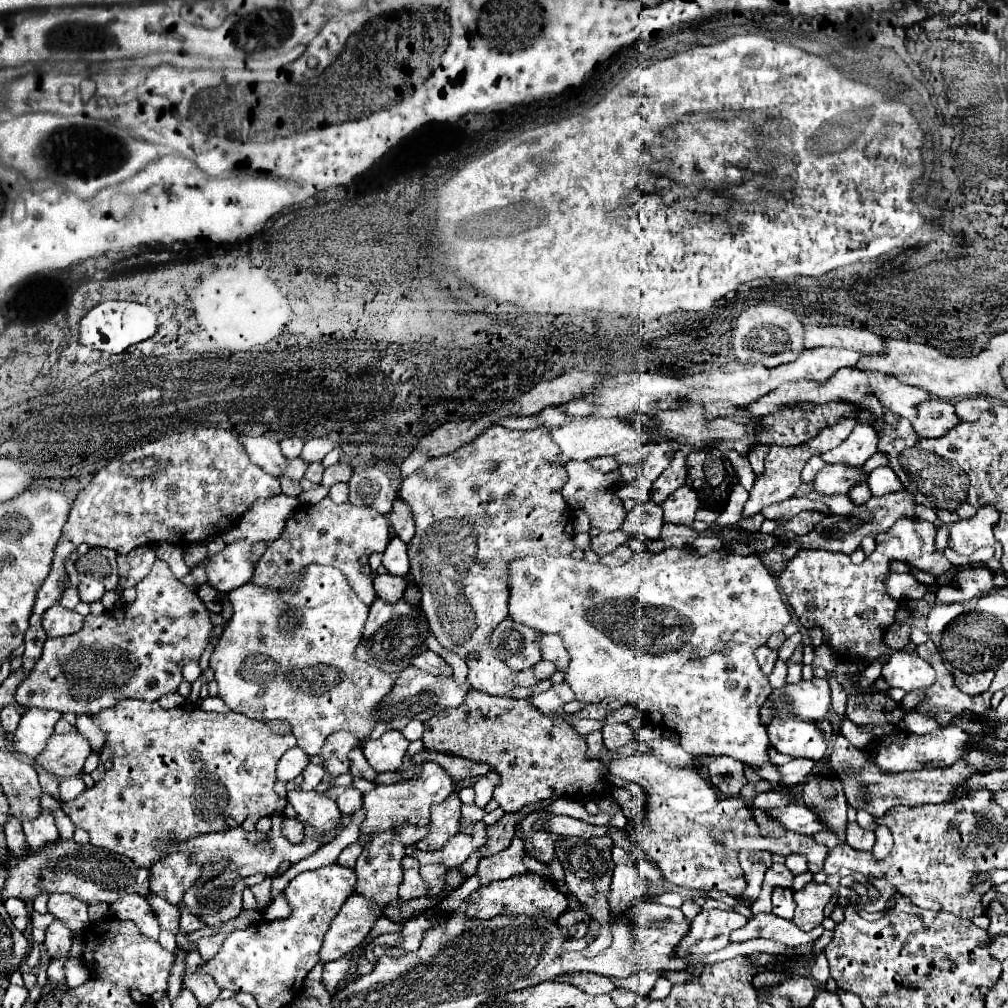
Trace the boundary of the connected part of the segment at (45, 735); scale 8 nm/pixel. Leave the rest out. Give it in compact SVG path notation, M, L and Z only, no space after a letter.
M27 709L21 717L21 723L15 731L15 751L27 755L27 757L37 757L41 747L49 741L55 723L61 719L59 711L51 709Z

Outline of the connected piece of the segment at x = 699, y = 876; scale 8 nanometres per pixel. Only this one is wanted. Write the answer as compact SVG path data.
M603 749L599 759L607 763L613 777L639 783L647 791L647 815L633 829L637 845L645 851L663 877L685 889L719 889L727 895L741 895L745 891L745 871L739 865L739 851L727 851L717 843L709 827L695 823L699 811L713 809L721 801L711 781L697 769L669 767L651 755L629 753L621 757L615 749Z

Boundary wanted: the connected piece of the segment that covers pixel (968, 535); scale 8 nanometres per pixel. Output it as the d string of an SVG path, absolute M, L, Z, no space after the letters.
M981 507L975 517L953 523L949 547L959 555L971 555L981 547L991 545L995 549L995 559L1001 559L1001 543L993 537L993 525L999 521L999 511L995 507Z

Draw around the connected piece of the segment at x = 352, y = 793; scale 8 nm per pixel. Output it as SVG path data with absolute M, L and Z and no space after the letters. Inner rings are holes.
M331 787L325 791L325 795L337 801L341 813L345 815L353 815L363 805L363 793L355 787Z

